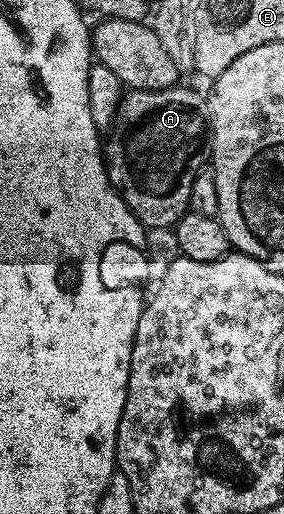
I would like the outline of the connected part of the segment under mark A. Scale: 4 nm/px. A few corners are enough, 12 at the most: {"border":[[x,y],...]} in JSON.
{"border":[[133,88],[102,148],[145,229],[189,211],[205,97]]}

